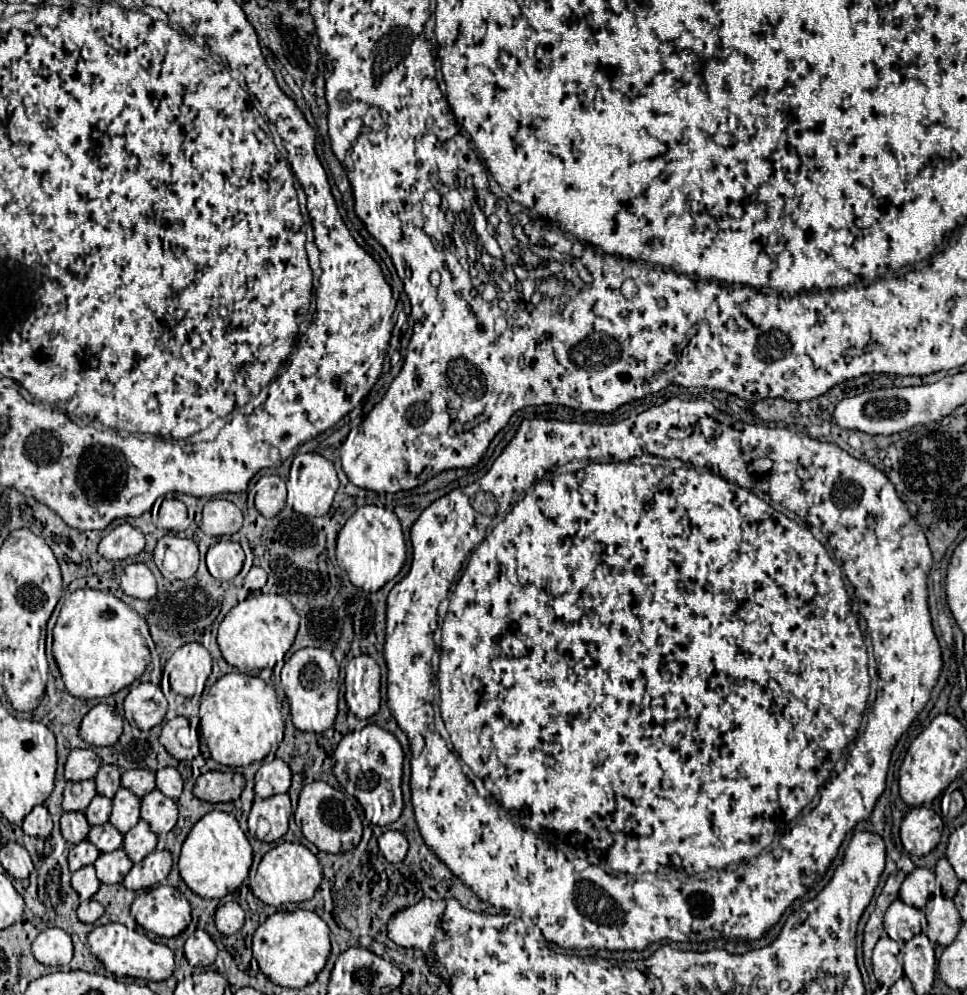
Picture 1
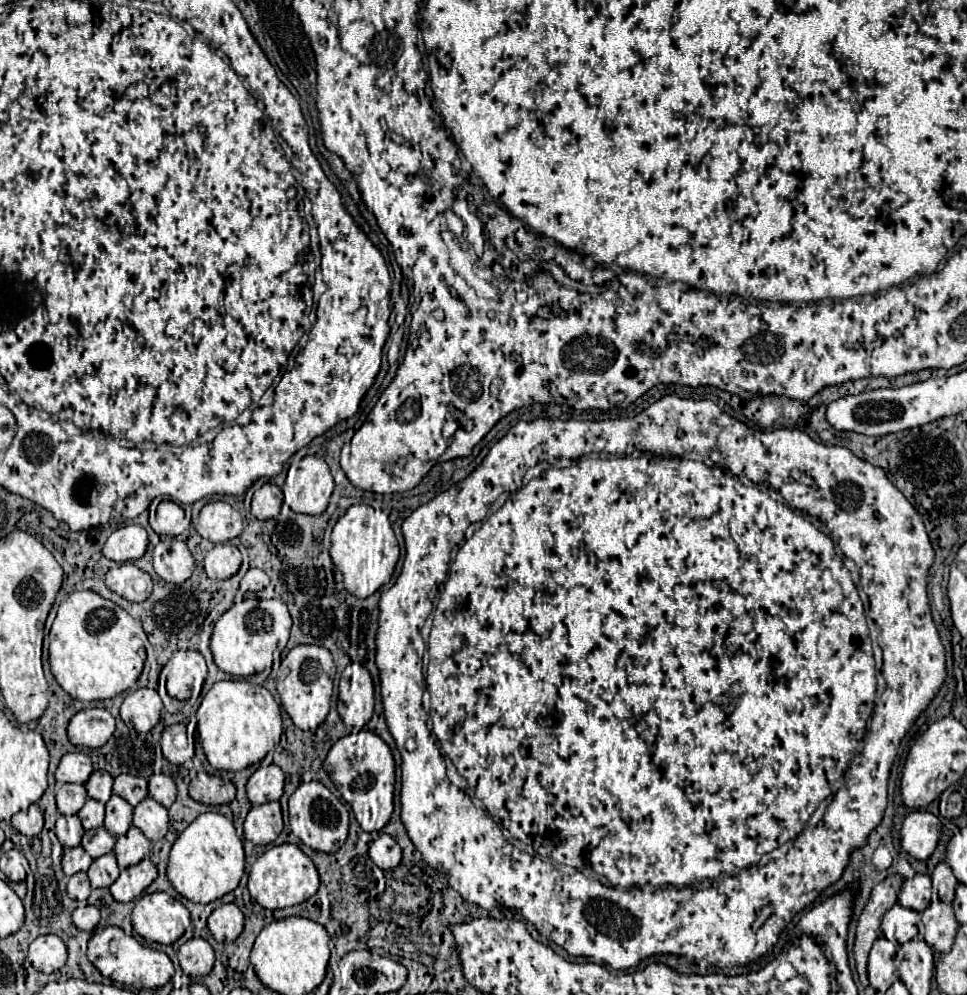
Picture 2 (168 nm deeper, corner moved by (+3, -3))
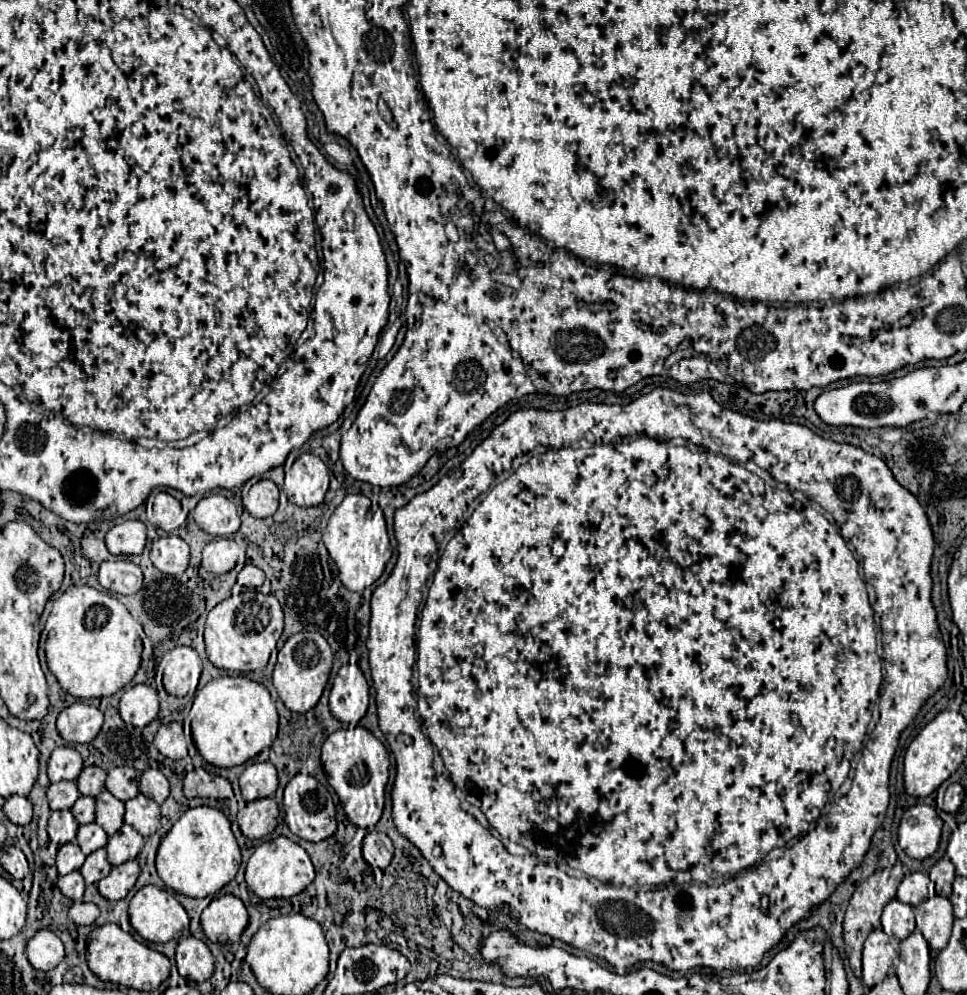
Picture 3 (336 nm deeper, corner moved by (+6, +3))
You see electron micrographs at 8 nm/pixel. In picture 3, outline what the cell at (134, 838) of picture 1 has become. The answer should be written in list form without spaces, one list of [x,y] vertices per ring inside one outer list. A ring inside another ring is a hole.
[[[123,825],[113,837],[109,837],[105,845],[107,861],[111,865],[121,865],[125,861],[131,861],[139,855],[141,845],[143,845],[143,837],[131,825]]]

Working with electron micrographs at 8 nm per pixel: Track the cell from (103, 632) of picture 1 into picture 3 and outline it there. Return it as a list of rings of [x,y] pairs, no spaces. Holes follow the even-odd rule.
[[[69,587],[53,603],[45,629],[47,629],[45,653],[49,671],[57,677],[59,685],[73,697],[79,697],[79,699],[109,697],[133,681],[139,669],[141,651],[143,651],[141,637],[139,637],[139,621],[133,619],[127,607],[121,605],[109,593],[97,591],[93,587]]]

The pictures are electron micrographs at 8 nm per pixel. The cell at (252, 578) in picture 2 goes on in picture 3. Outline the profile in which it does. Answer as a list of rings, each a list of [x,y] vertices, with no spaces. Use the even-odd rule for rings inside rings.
[[[247,563],[237,575],[236,584],[246,588],[257,588],[265,580],[265,573],[255,565]]]

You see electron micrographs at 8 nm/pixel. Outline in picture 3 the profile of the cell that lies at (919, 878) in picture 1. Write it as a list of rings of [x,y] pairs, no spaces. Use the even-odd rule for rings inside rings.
[[[911,873],[907,875],[899,889],[897,889],[897,899],[917,907],[927,899],[927,885],[929,885],[929,875],[927,873]]]

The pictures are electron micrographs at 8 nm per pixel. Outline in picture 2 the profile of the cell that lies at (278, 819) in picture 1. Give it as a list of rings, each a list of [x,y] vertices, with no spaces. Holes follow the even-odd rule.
[[[278,801],[254,805],[244,821],[244,837],[256,845],[270,845],[282,833],[282,811]]]

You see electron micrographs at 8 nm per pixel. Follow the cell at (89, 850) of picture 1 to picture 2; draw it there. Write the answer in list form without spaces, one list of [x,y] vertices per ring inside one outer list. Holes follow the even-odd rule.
[[[74,847],[74,849],[64,851],[62,869],[64,869],[64,875],[68,875],[68,877],[78,871],[88,871],[90,863],[92,863],[92,857],[82,847]]]

